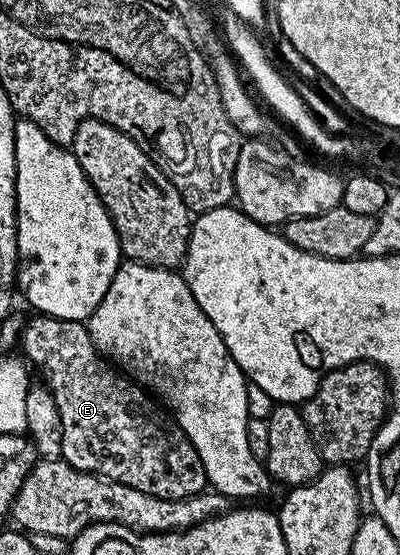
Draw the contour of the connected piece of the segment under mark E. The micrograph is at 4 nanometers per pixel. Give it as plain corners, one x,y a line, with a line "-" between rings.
41,314
33,318
35,320
25,321
22,330
21,355
42,371
46,379
43,380
45,387
50,389
56,410
60,410
60,422
64,426
61,459
67,460
81,472
92,472
96,476
113,480
115,484
132,486
144,494
165,500
183,500
207,491
204,462
200,462
196,446
192,446
173,415
167,414
151,399
147,389
104,359
102,353
96,350
89,327
83,321
61,320

